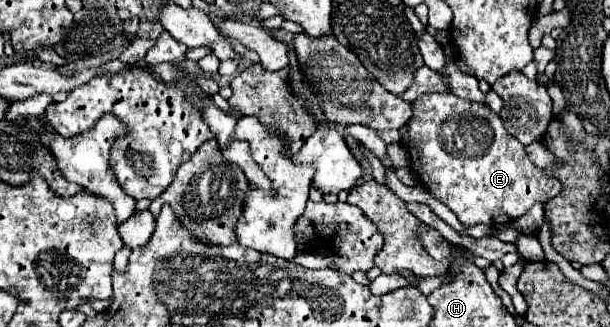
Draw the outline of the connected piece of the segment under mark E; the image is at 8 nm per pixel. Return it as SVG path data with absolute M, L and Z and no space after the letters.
M446 92L416 98L412 102L412 110L412 120L400 130L402 144L408 146L412 158L412 168L420 176L424 188L432 192L440 202L444 202L464 226L486 224L490 228L496 228L514 222L516 218L526 214L536 202L546 204L562 192L560 180L546 178L542 170L530 162L526 146L506 132L500 116L492 112L486 104L476 104Z

